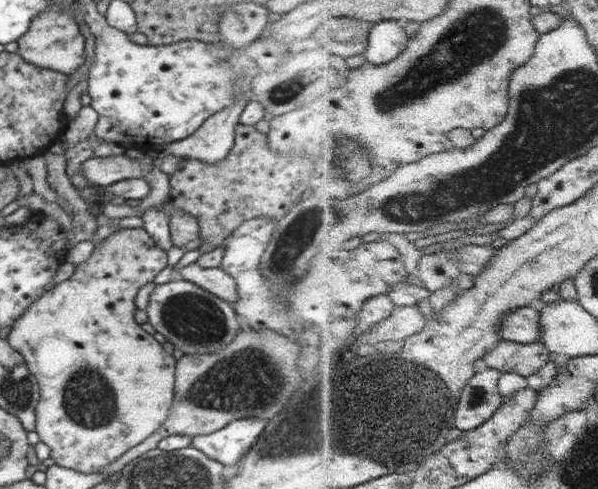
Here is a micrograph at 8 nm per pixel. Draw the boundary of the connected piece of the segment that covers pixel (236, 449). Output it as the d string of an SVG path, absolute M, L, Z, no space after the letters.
M262 417L235 419L213 433L193 436L191 446L223 465L239 464L263 433L265 420Z

